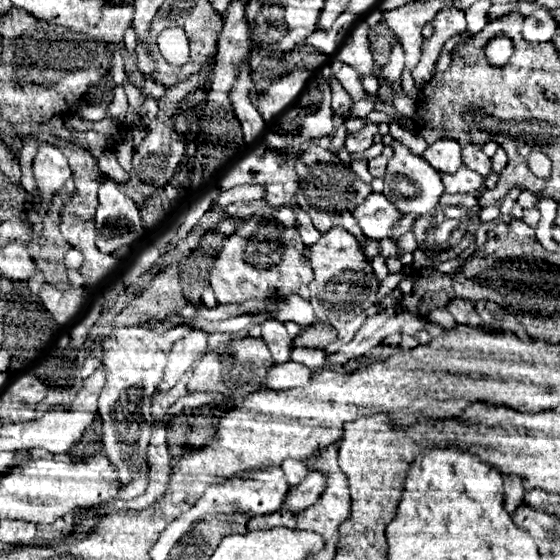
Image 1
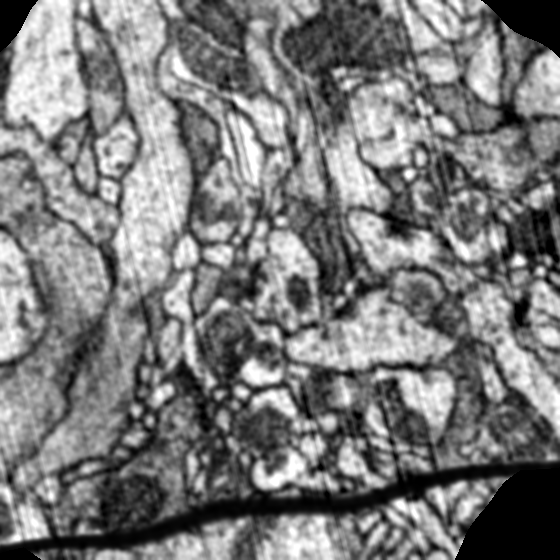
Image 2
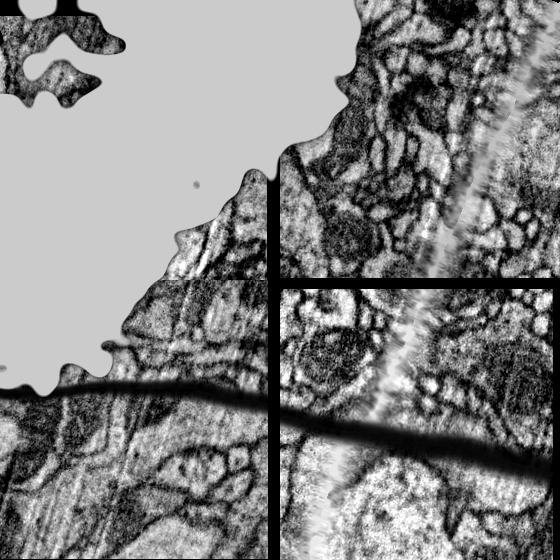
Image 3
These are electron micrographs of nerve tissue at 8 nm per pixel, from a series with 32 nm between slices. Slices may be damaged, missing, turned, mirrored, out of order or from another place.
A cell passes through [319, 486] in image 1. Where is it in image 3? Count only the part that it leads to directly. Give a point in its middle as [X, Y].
[234, 488]

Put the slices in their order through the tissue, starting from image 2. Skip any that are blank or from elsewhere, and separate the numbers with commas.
2, 3, 1

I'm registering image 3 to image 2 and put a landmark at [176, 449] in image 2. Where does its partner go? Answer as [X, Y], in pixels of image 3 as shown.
[449, 346]

